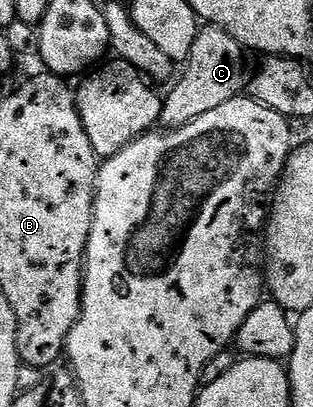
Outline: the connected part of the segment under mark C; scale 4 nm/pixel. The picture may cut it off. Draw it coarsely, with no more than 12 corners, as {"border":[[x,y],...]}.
{"border":[[204,25],[165,94],[161,122],[176,130],[247,86],[245,48]]}

